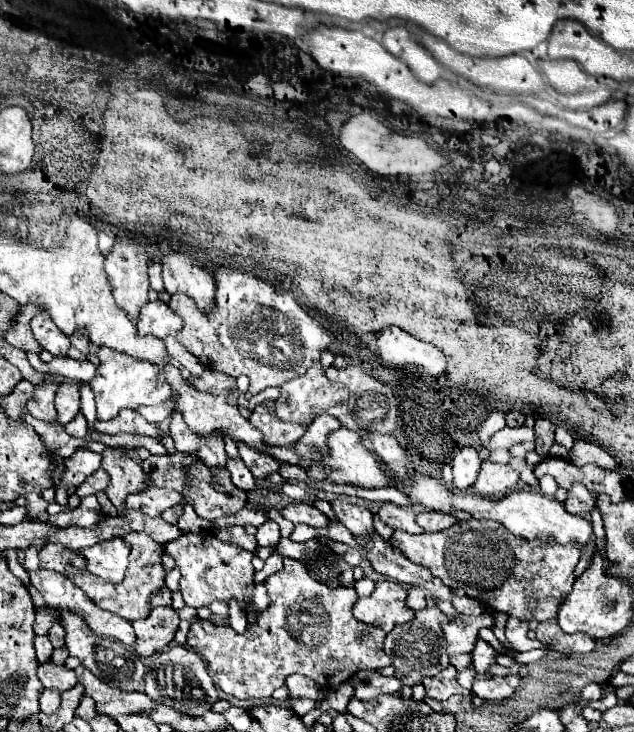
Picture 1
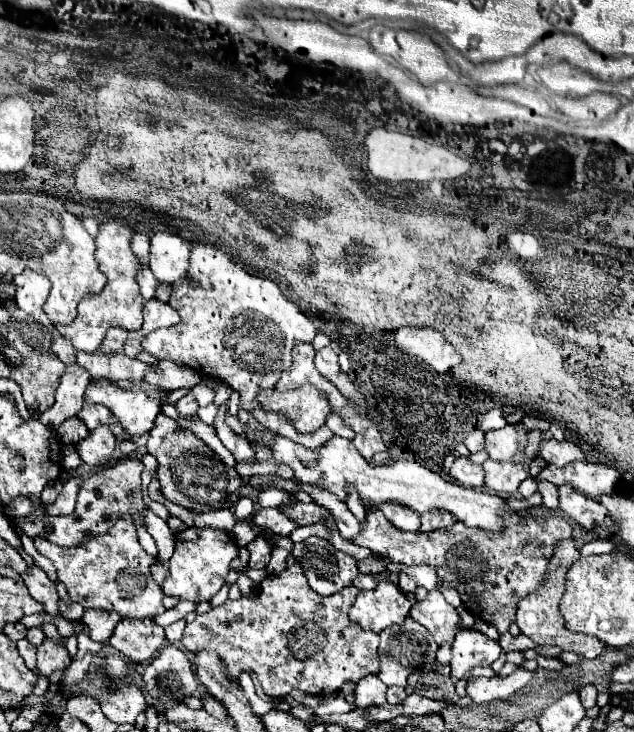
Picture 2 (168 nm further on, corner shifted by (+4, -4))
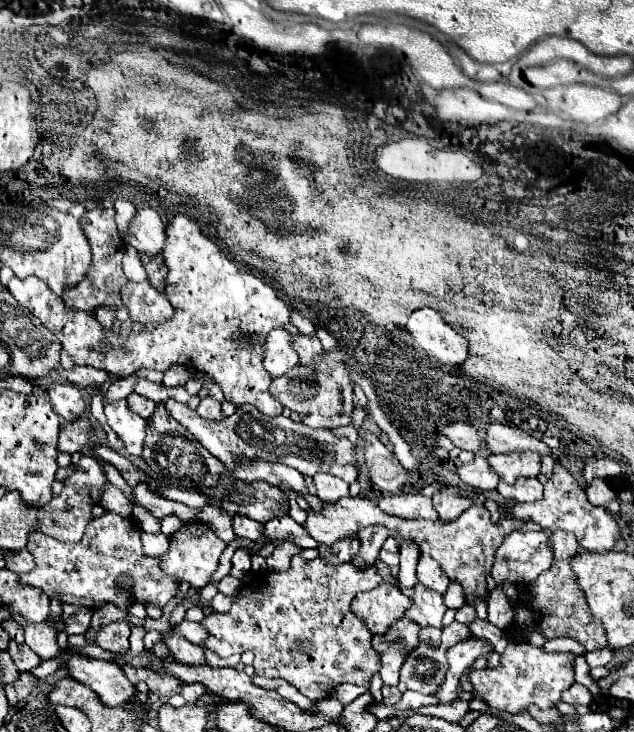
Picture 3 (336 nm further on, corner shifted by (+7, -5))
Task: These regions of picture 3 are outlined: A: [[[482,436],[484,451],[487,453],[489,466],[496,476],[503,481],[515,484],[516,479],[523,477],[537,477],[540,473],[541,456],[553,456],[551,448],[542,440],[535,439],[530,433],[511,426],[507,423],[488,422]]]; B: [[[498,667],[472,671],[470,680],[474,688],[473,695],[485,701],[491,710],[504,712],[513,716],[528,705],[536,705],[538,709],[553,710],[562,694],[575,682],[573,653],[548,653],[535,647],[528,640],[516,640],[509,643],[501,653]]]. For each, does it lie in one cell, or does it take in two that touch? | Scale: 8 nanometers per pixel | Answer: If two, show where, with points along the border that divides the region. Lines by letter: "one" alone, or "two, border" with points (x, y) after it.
A: two, border (487, 454), (533, 450), (540, 456)
B: one

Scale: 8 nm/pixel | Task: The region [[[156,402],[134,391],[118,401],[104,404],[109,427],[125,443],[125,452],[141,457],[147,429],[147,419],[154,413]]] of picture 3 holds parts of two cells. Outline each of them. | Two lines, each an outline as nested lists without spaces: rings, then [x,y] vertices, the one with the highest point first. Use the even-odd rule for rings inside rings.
[[[134,391],[126,397],[129,408],[143,419],[149,419],[154,413],[156,402],[141,396]]]
[[[126,399],[104,404],[109,427],[125,443],[125,452],[131,457],[141,457],[147,429],[147,419],[133,412]]]

